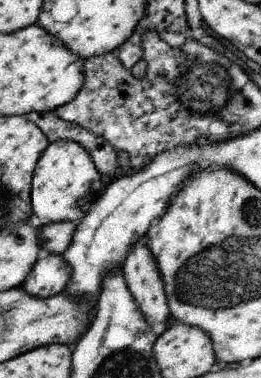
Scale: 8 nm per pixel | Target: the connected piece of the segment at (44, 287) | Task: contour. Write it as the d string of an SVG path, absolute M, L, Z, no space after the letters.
M42 254L30 276L24 280L24 284L20 288L24 288L30 296L36 298L50 298L50 296L58 296L66 290L68 282L70 282L70 266L66 264L66 260L58 254Z

